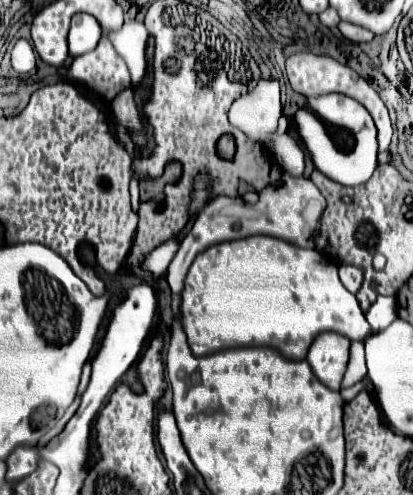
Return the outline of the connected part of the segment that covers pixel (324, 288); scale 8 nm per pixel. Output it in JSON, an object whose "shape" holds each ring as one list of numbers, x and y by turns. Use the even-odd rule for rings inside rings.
{"shape":[[268,235,226,241,198,253,184,279,180,299,180,323,194,355,210,355,232,347,264,345,282,355,290,355,290,359,304,359,318,333,336,331,360,343,372,335,370,323,360,311,356,297,340,283,336,263,328,259,324,261,318,251,302,249]]}

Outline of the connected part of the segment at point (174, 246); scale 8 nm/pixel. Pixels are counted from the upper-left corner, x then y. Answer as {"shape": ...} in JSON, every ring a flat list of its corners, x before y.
{"shape":[[170,239,168,243,156,247,146,259,144,259,144,267,154,275,154,277,160,277,166,269,168,269,168,263,172,261,172,257,176,255,178,251,178,241,176,239]]}

